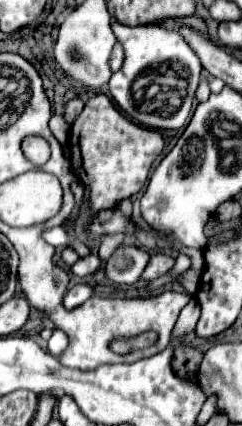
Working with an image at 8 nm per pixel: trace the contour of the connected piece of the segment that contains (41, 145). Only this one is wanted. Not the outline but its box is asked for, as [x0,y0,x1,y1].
[21,135,49,167]

